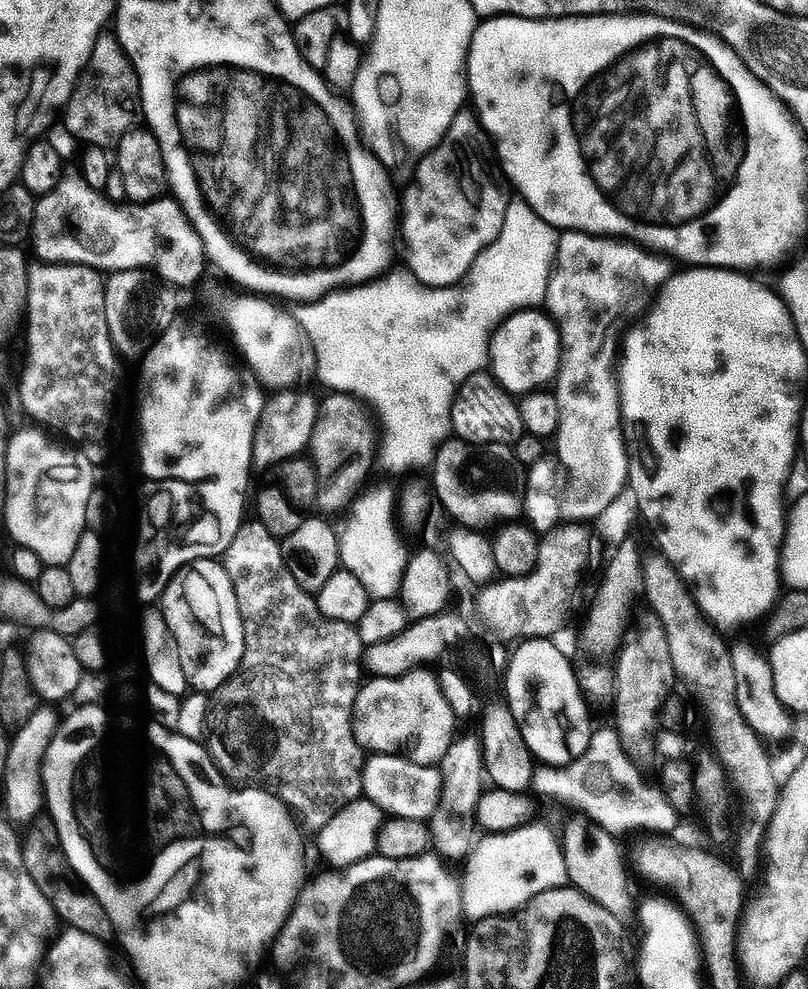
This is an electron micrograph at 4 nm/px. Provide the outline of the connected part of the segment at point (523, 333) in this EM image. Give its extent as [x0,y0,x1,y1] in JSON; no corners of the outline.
[488,310,560,394]

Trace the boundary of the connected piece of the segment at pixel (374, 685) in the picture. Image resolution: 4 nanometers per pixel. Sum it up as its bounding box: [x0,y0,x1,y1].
[352,668,456,767]

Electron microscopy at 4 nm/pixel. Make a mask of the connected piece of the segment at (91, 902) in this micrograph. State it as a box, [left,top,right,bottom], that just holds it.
[20,814,114,942]

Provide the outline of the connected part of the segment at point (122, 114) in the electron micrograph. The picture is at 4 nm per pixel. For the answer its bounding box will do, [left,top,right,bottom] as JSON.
[62,31,141,149]

